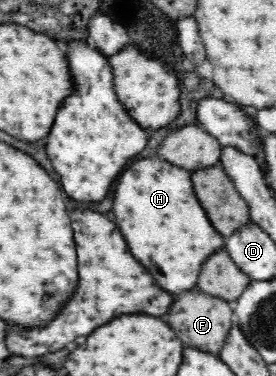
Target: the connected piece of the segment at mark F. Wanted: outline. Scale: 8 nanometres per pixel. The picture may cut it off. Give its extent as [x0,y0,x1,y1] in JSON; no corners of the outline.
[166,287,234,356]

